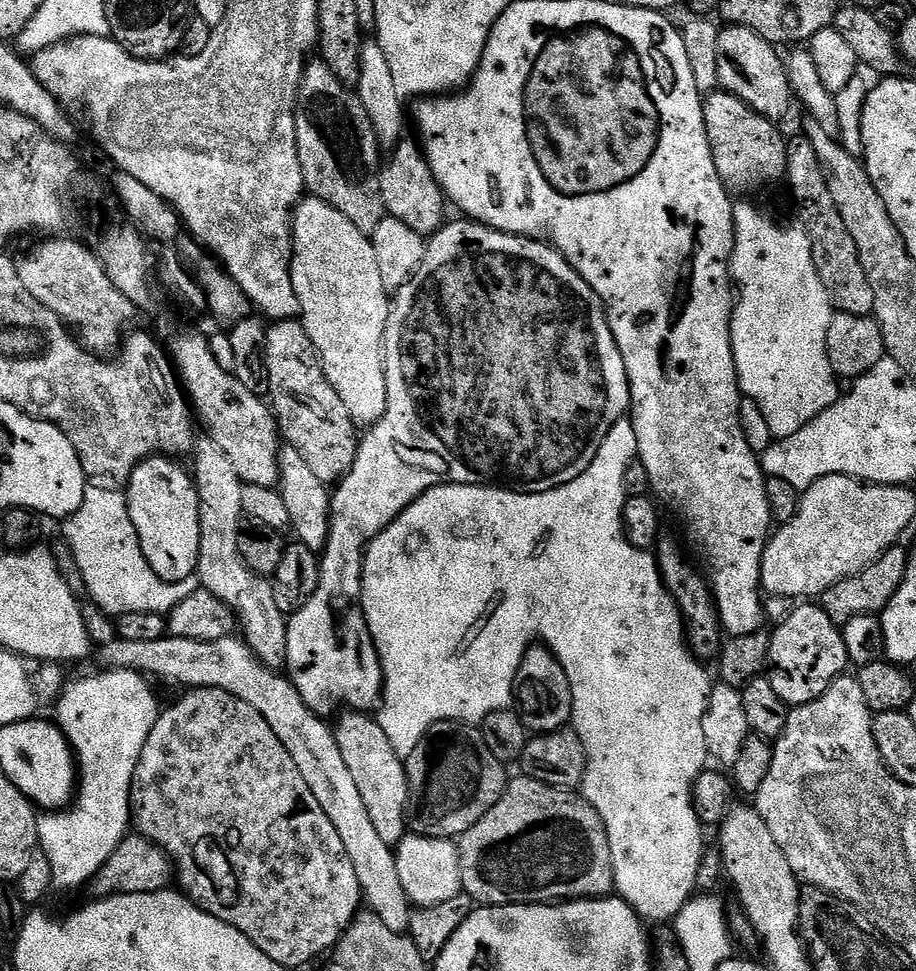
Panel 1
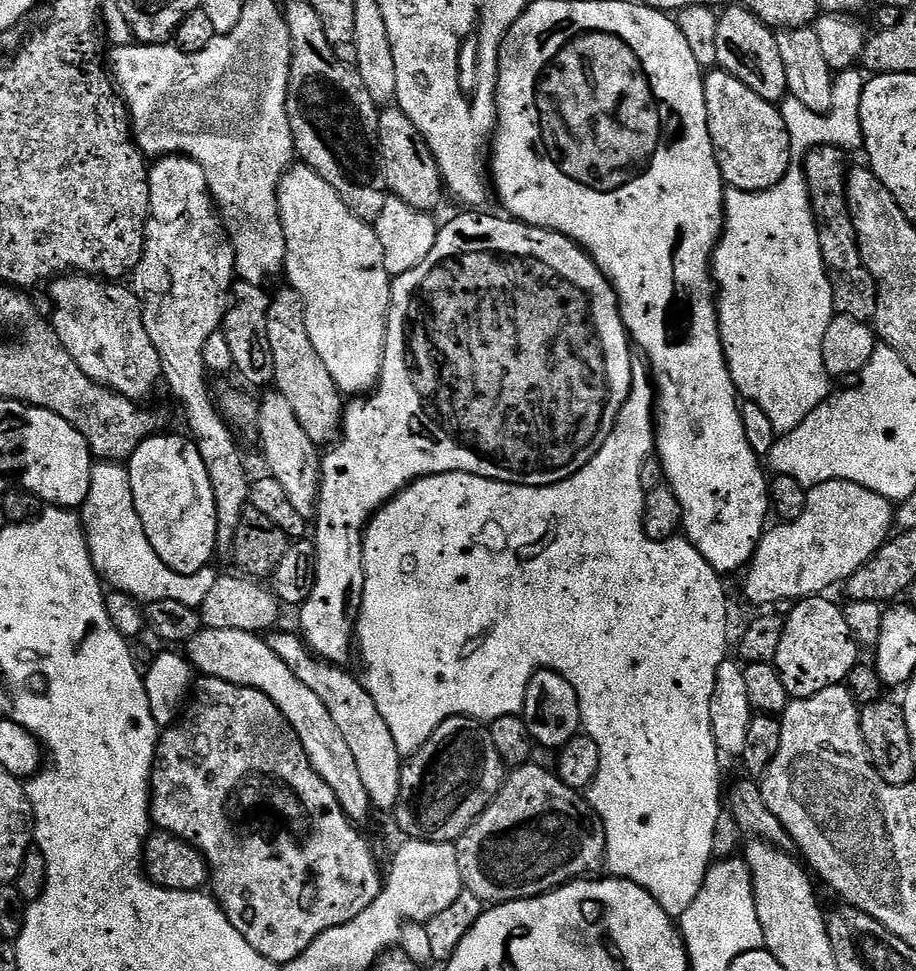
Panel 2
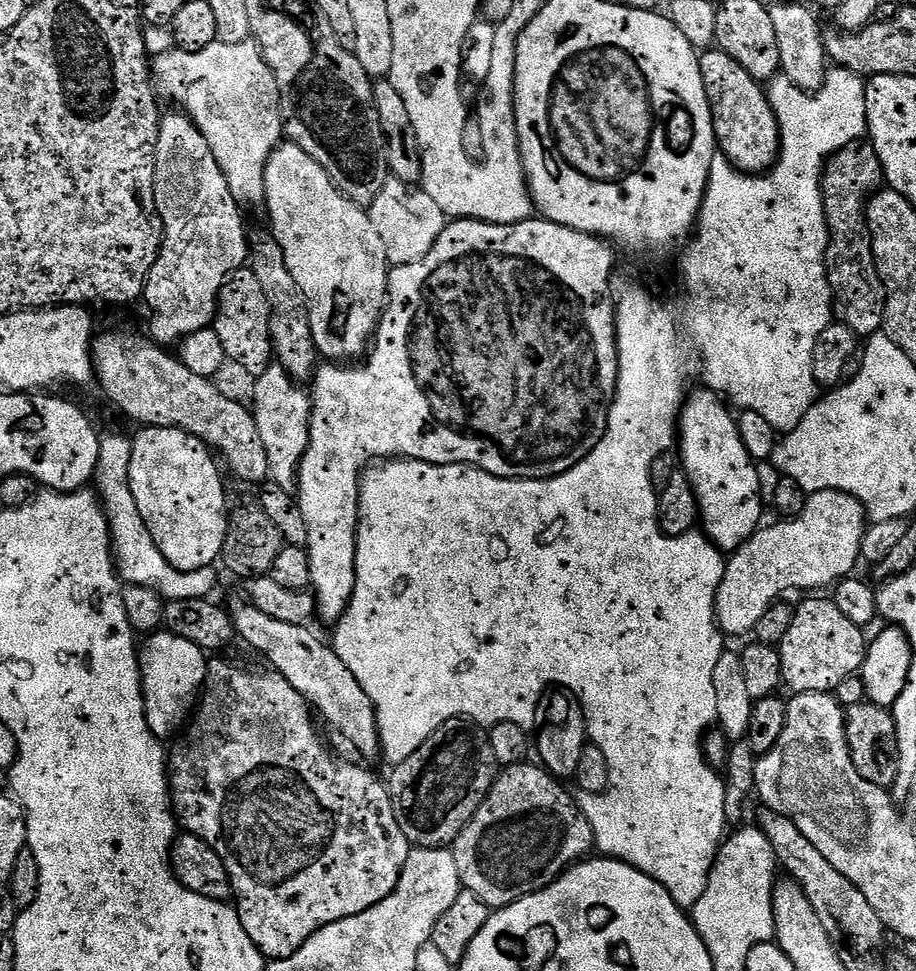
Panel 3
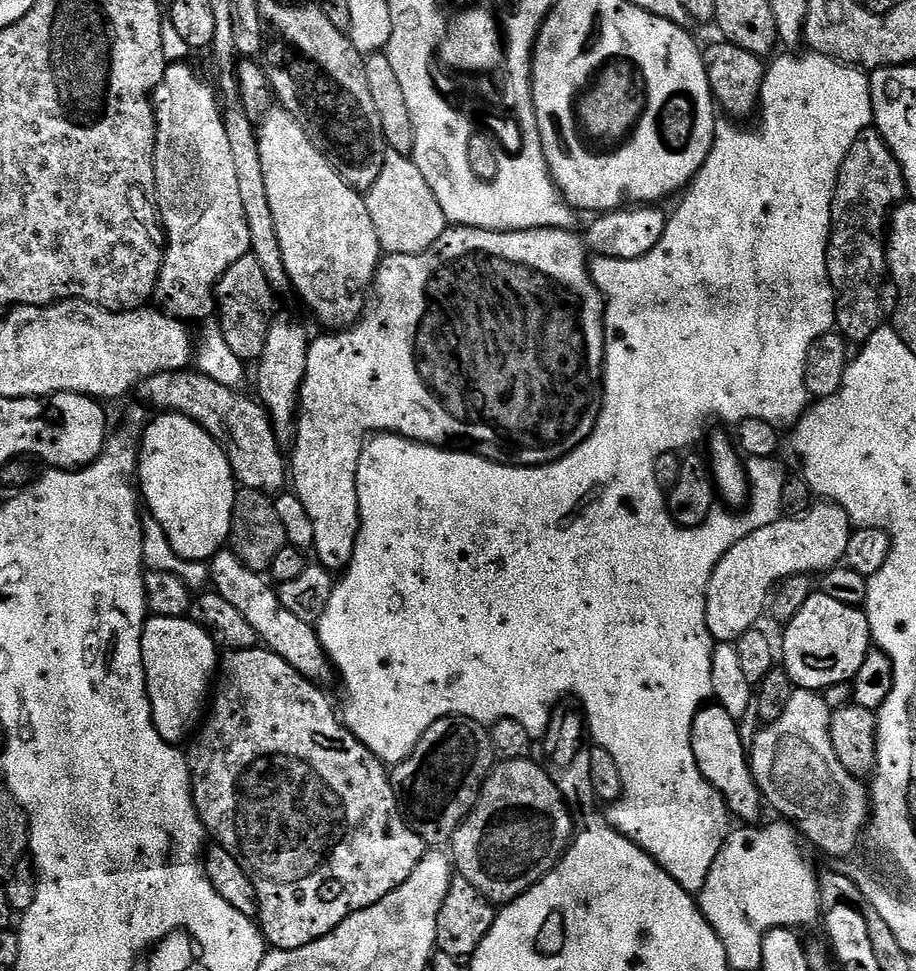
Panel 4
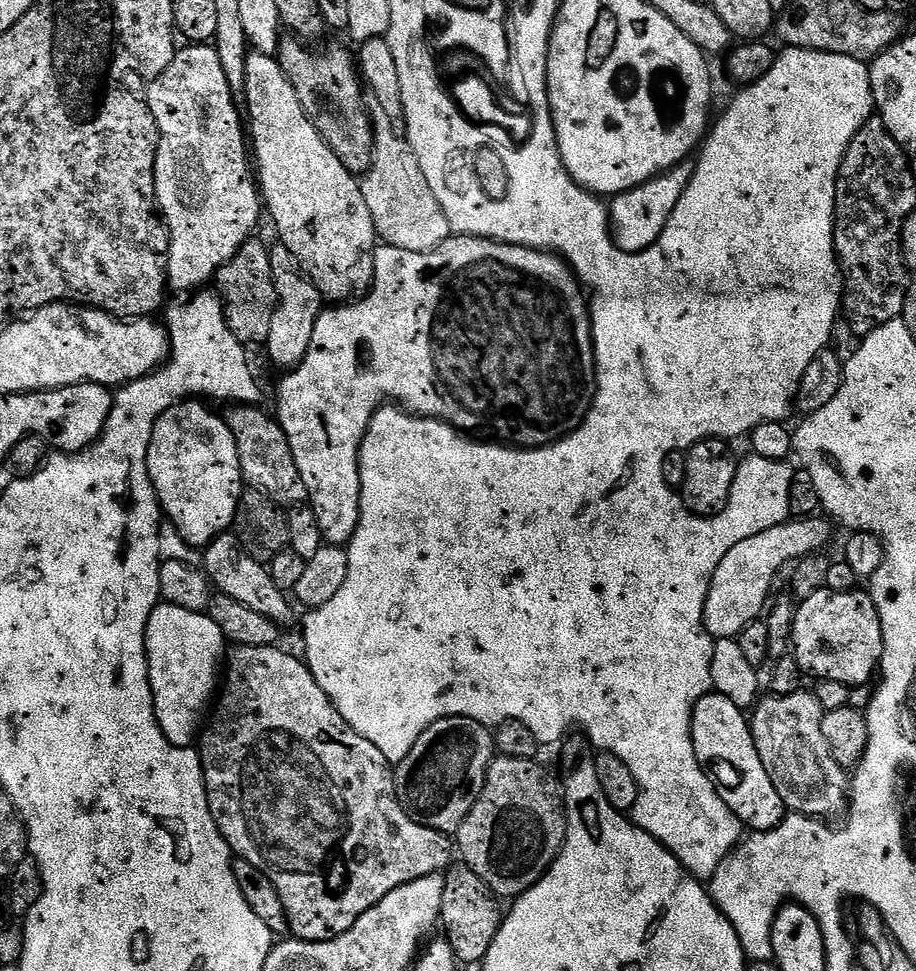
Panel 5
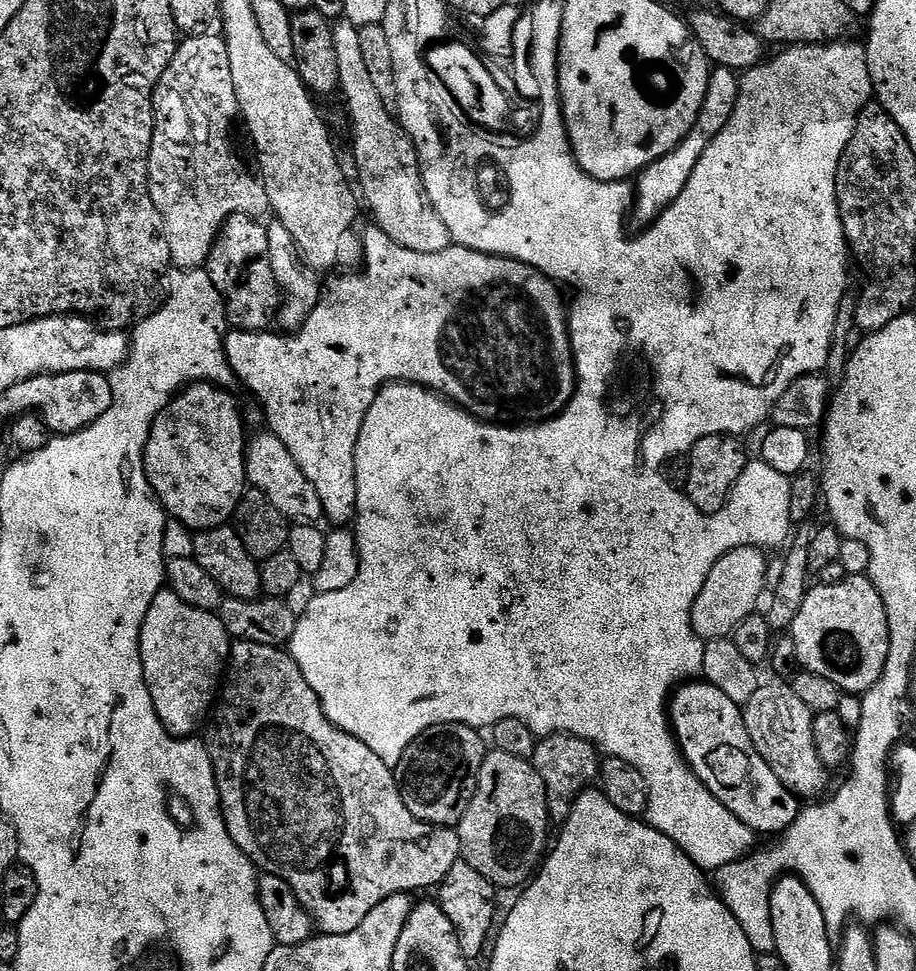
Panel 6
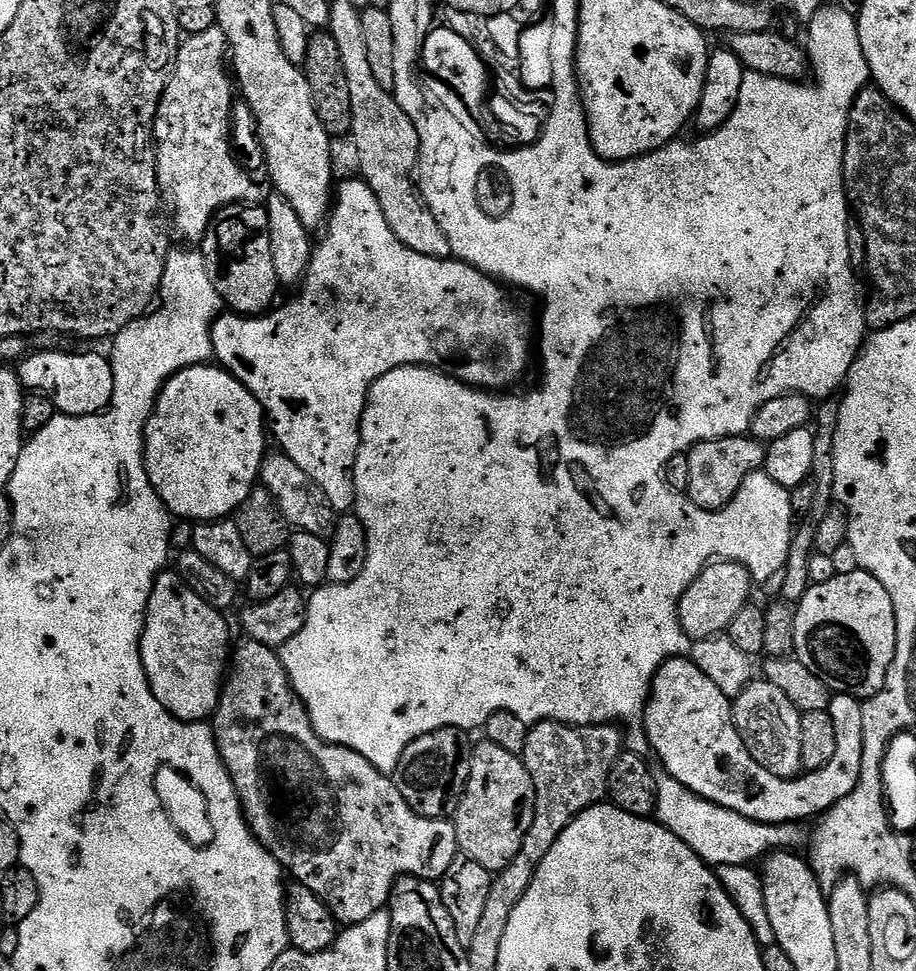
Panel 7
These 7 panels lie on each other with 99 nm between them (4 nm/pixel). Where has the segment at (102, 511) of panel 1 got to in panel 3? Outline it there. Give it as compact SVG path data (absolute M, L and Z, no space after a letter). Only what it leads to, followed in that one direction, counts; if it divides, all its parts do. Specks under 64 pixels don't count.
M105 431L100 437L100 457L94 477L100 503L104 513L108 515L108 529L112 532L112 551L121 581L128 586L137 584L153 588L165 601L211 597L216 588L215 567L183 572L170 566L162 550L158 550L158 542L154 542L142 518L142 510L138 510L138 502L134 502L134 490L130 486L132 442L133 437L124 432Z

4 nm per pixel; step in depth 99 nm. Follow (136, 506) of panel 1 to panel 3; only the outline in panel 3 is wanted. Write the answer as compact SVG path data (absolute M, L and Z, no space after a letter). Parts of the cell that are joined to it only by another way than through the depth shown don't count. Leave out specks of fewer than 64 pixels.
M144 426L139 431L132 442L130 486L158 550L170 566L183 572L213 567L224 554L230 515L213 449L181 428Z

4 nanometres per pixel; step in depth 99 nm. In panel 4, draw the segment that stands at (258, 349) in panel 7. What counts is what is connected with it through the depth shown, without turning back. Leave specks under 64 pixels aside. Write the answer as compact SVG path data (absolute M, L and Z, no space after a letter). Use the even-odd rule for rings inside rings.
M450 226L438 238L438 242L432 249L420 252L417 256L390 256L385 255L381 259L380 267L376 270L374 281L374 303L365 311L364 315L352 325L351 328L343 330L332 330L328 336L320 336L311 341L308 346L308 361L306 362L306 374L300 387L300 406L295 422L294 443L290 452L290 484L294 489L297 498L306 506L306 514L310 516L310 526L314 528L314 542L312 548L316 552L315 559L323 568L328 569L333 574L343 573L348 567L352 557L354 546L356 545L356 535L360 529L360 511L358 510L358 490L356 489L356 471L358 470L358 458L362 454L366 441L373 433L391 434L394 436L405 436L407 440L417 440L419 444L431 444L433 446L451 446L456 450L475 452L476 455L492 460L496 464L521 464L523 468L539 468L541 464L552 464L555 460L560 460L568 452L580 445L581 440L585 440L594 430L594 426L600 417L600 406L602 403L601 377L604 374L604 298L601 296L596 283L590 275L590 256L584 253L584 240L580 236L575 236L575 231L567 228L531 228L521 232L491 232L485 228L466 228L463 226ZM444 284L444 293L440 296L440 309L432 308L432 295L436 292L436 287Z

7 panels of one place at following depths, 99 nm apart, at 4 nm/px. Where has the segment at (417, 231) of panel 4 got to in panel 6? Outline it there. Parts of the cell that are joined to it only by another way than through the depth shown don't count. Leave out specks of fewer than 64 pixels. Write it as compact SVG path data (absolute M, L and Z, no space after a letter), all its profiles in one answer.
M341 19L333 27L334 50L338 54L339 91L344 92L344 104L348 107L348 116L352 119L352 138L356 146L356 168L360 171L360 188L362 200L368 203L372 211L375 227L387 234L391 240L398 242L406 250L414 250L418 254L438 254L453 247L454 241L450 230L446 230L446 222L438 218L434 206L424 189L424 175L420 172L420 159L416 153L414 142L408 136L407 130L390 110L386 110L386 102L382 102L378 90L370 79L362 55L362 38L360 29L355 28L350 21Z

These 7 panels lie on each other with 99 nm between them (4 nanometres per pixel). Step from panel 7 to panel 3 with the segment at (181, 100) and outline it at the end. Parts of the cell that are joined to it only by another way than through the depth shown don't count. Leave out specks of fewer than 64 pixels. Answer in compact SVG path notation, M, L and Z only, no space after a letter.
M187 114L165 115L160 121L160 137L156 143L155 204L163 224L163 236L159 258L150 270L142 300L152 315L151 339L161 346L169 346L182 342L198 330L213 327L216 303L220 301L224 283L238 269L245 267L250 256L250 236L244 233L241 205L234 198L229 180L218 166L200 127Z

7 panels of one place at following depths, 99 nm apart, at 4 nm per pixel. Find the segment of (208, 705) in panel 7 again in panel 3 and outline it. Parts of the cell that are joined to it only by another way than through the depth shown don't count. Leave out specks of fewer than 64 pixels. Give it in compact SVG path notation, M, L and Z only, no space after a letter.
M157 630L145 640L148 641L143 641L139 657L146 718L152 733L161 742L168 742L191 721L198 707L208 678L209 657L194 642L167 630Z

